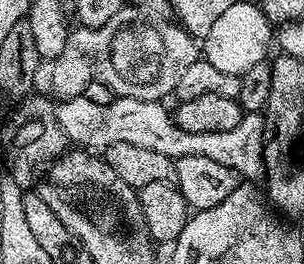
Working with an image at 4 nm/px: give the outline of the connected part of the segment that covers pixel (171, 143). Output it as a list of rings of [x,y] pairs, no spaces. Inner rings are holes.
[[[81,96],[65,98],[59,105],[55,107],[56,123],[76,148],[102,152],[110,144],[134,144],[138,148],[150,148],[150,152],[162,152],[162,156],[173,160],[182,156],[206,156],[218,164],[226,164],[226,168],[244,180],[256,180],[264,170],[266,122],[259,113],[245,113],[238,128],[230,128],[230,132],[186,132],[160,102],[117,97],[103,106]]]

